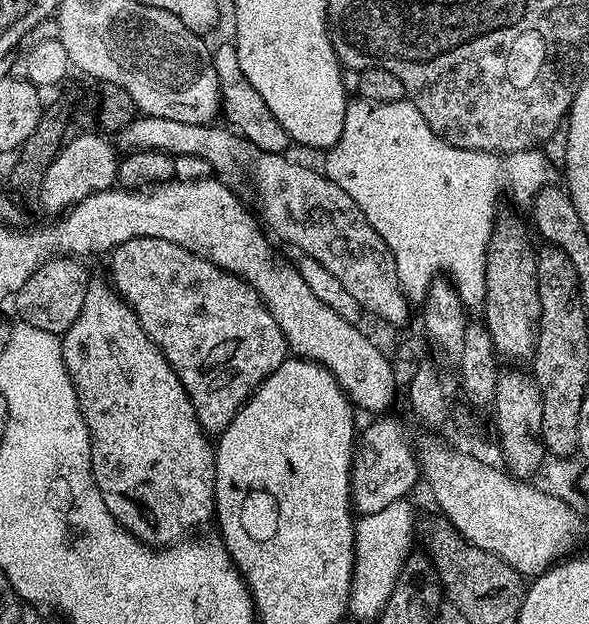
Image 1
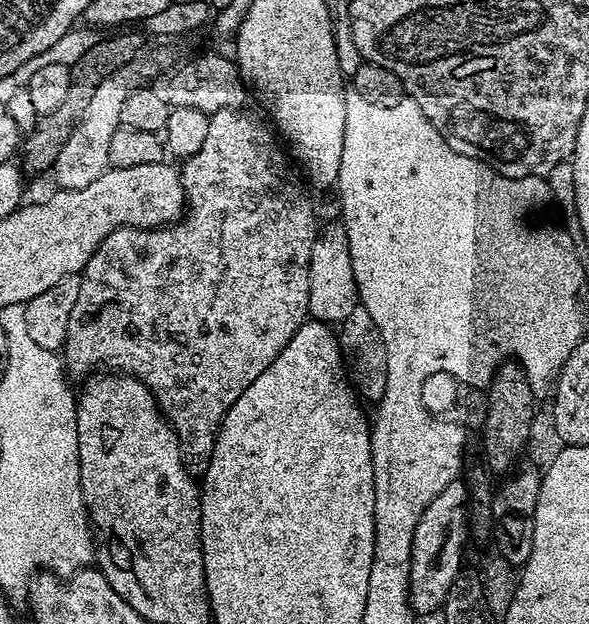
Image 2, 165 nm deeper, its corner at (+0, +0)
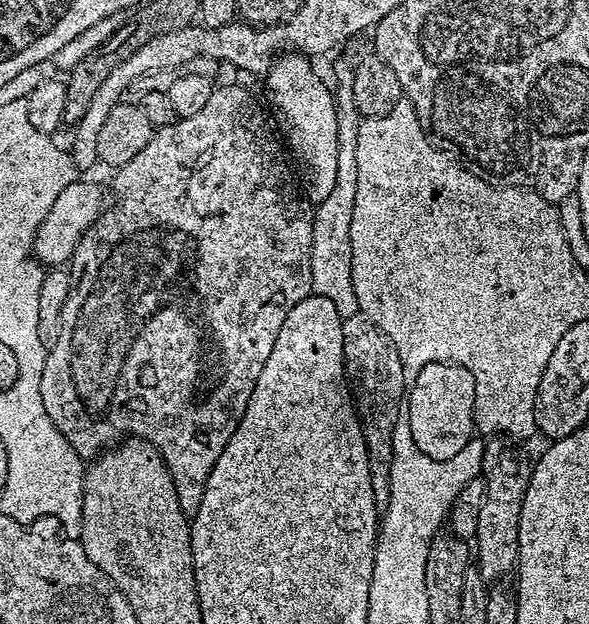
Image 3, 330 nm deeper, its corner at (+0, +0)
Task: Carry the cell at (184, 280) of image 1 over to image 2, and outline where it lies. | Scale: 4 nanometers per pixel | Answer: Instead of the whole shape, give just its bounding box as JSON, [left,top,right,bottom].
[62,106,318,478]

